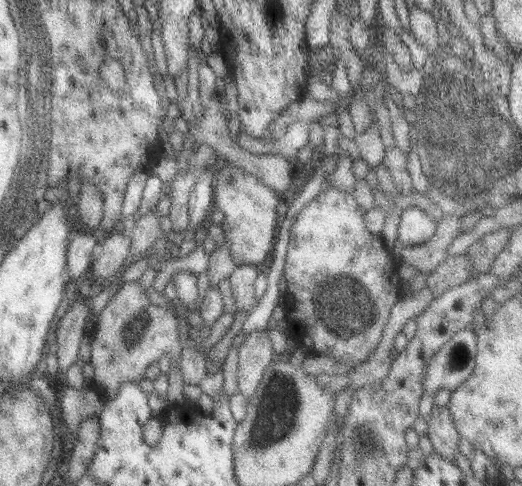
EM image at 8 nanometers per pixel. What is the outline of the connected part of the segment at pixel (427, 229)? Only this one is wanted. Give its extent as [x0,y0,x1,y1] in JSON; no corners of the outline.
[396,207,436,246]

